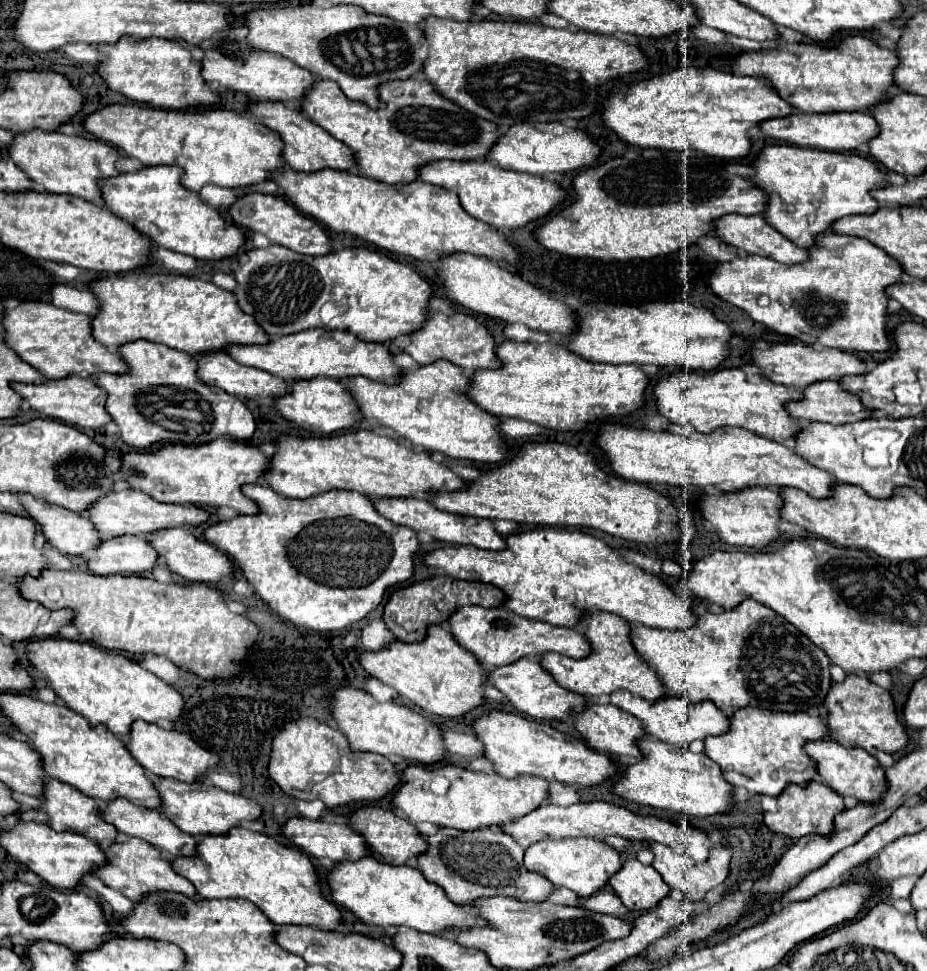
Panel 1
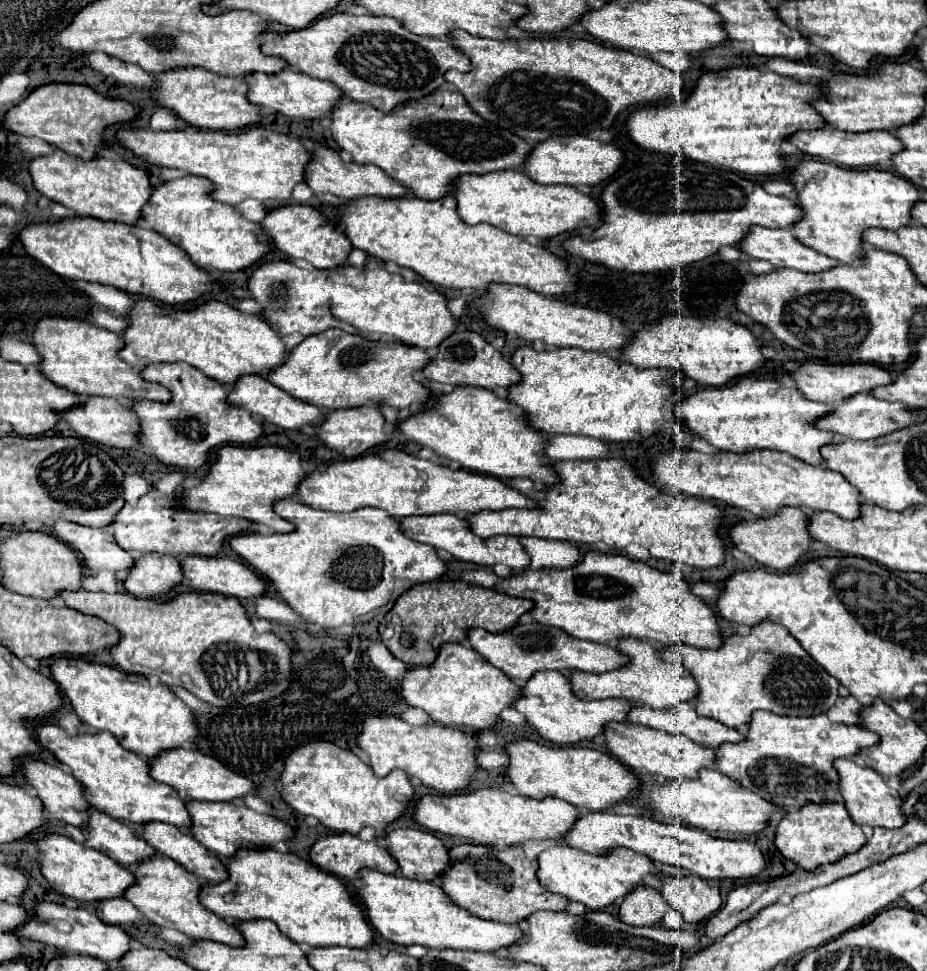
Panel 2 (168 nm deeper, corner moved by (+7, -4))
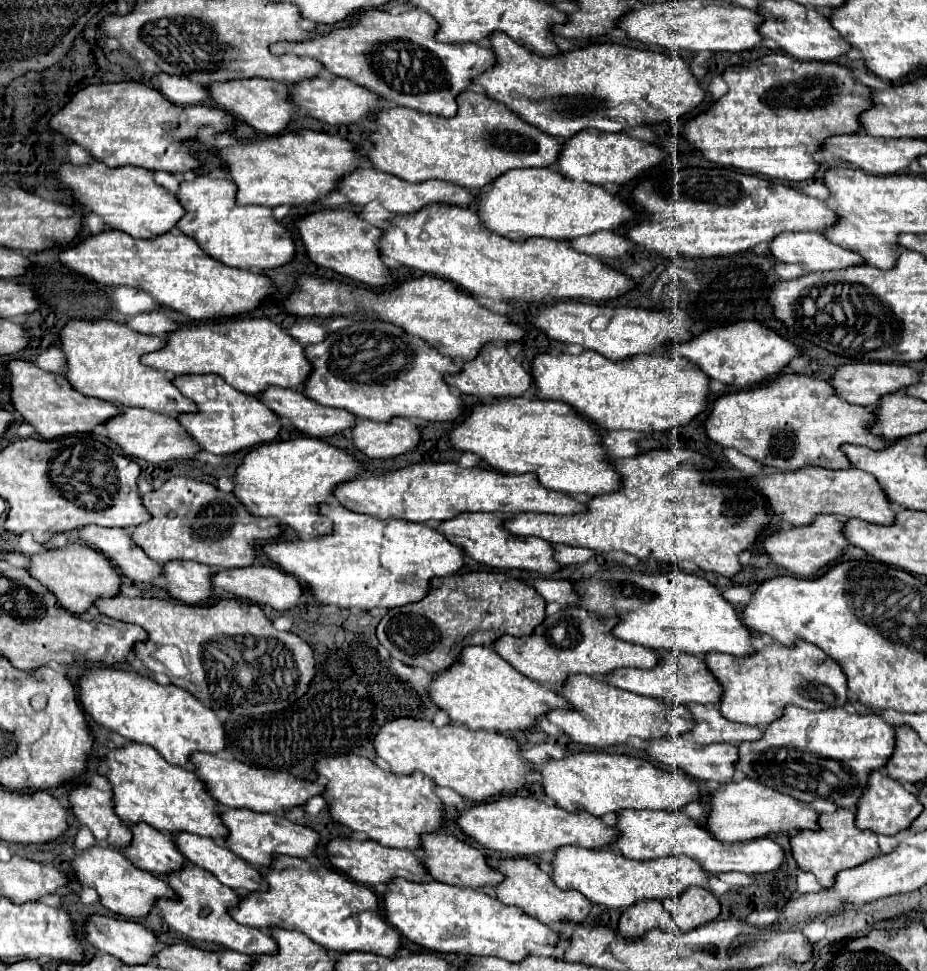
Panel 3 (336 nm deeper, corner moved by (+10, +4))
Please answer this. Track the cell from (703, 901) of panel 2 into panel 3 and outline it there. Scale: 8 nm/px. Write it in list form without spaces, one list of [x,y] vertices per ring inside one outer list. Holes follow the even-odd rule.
[[[704,888],[686,890],[680,896],[680,900],[674,902],[674,906],[666,904],[666,908],[672,912],[680,934],[692,932],[698,926],[704,926],[704,924],[712,922],[720,914],[718,898]]]

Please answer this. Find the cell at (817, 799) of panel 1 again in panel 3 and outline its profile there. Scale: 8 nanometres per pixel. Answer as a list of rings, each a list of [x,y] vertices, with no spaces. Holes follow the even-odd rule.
[[[838,808],[834,814],[820,814],[820,830],[796,832],[796,836],[790,838],[790,844],[798,866],[804,872],[814,874],[822,888],[832,888],[834,878],[840,870],[864,864],[872,860],[880,850],[876,834],[872,834],[870,830],[858,830],[854,824],[854,814],[846,808]]]

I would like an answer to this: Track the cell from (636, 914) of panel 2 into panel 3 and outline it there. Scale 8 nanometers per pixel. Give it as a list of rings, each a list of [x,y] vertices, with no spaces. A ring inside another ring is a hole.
[[[638,902],[636,906],[632,906],[632,910],[622,912],[618,924],[618,932],[626,940],[638,940],[654,928],[678,934],[678,926],[674,924],[672,914],[666,912],[662,902]]]

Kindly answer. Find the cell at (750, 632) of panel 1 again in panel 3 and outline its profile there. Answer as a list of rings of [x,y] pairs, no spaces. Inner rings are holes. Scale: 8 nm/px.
[[[798,642],[792,648],[770,646],[744,658],[712,652],[706,664],[724,688],[720,712],[732,722],[768,726],[792,704],[806,710],[828,710],[848,702],[846,674],[828,654],[808,642]]]

